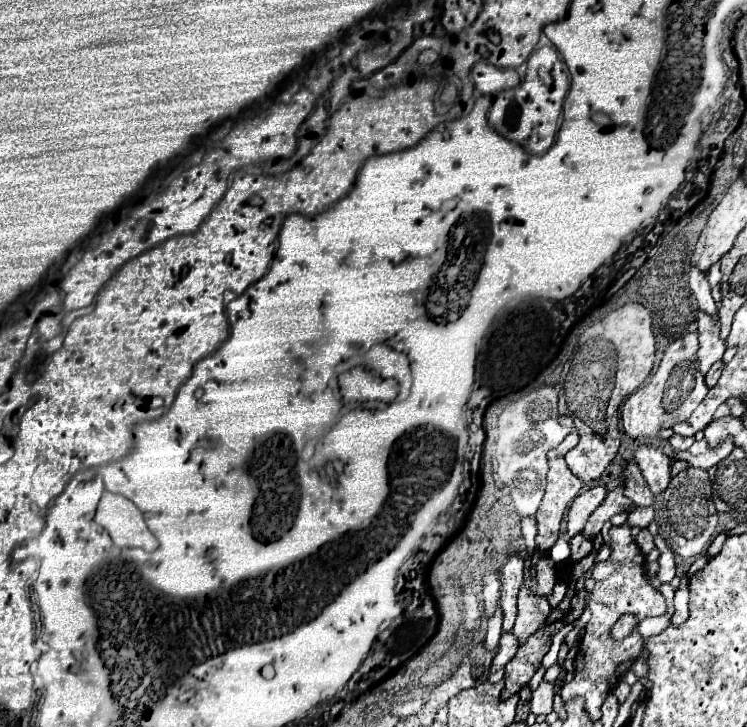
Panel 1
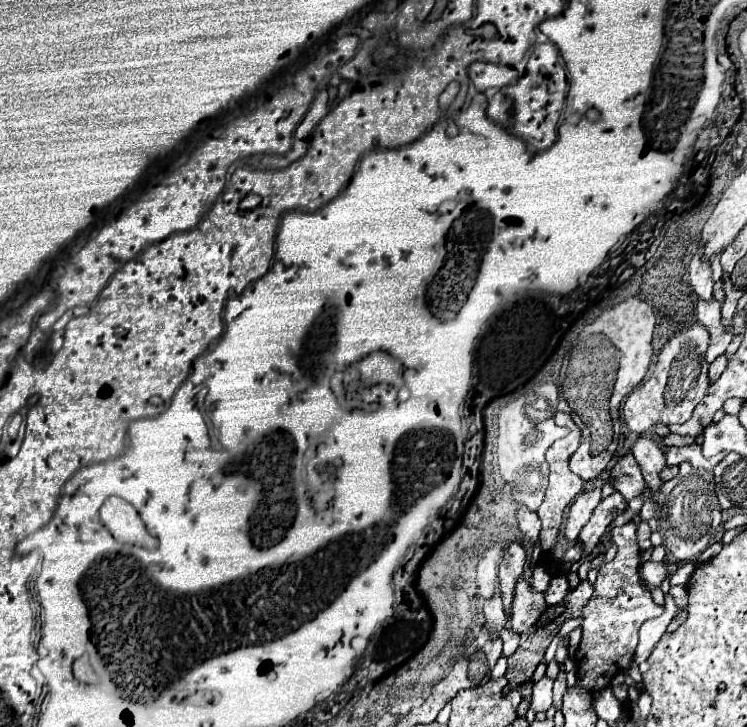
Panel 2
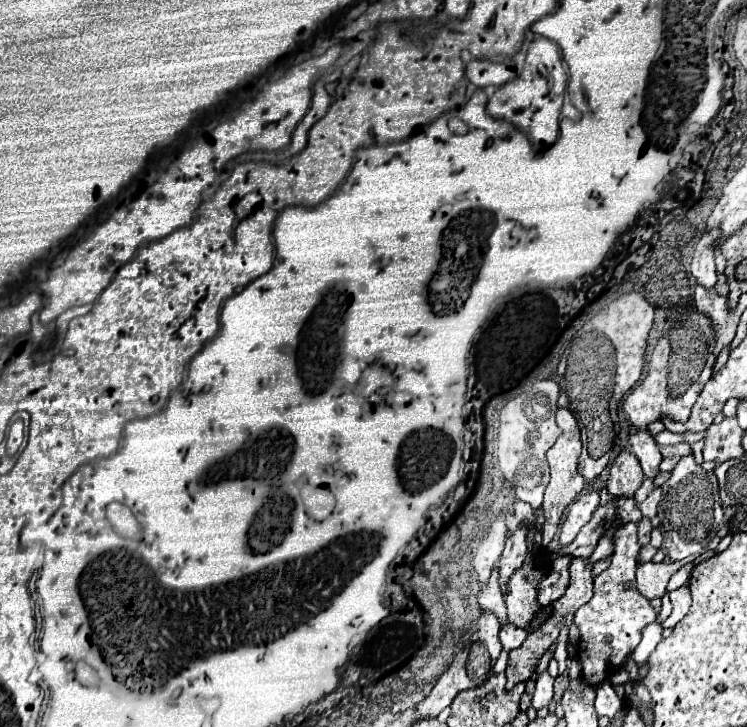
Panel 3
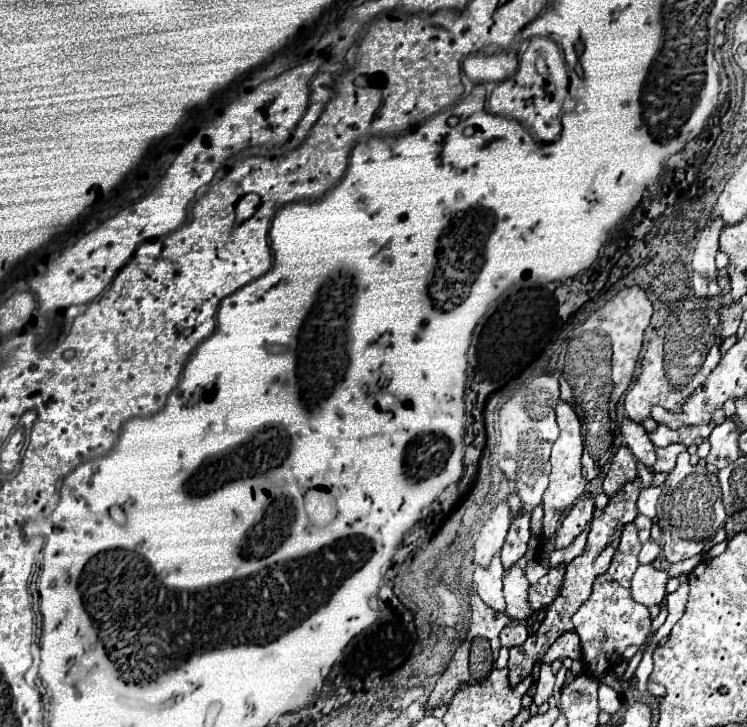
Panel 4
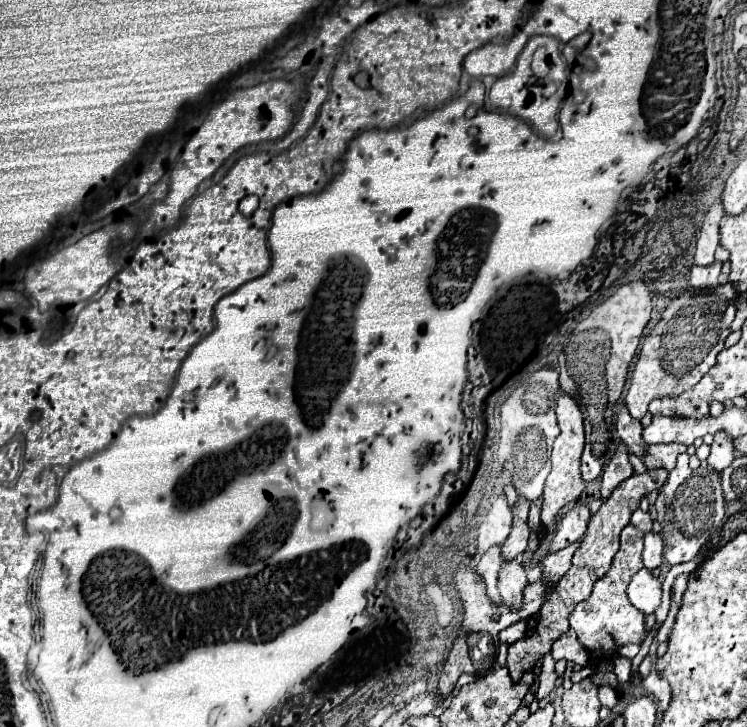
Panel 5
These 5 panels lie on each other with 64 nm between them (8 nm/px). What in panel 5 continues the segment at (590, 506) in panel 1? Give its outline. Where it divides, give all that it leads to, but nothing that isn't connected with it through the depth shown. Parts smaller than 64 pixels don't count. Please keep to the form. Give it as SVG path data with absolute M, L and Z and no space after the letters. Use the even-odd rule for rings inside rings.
M576 504L572 510L568 510L556 526L556 534L554 534L554 540L552 540L548 552L558 552L558 550L578 542L588 528L588 520L590 520L588 506Z

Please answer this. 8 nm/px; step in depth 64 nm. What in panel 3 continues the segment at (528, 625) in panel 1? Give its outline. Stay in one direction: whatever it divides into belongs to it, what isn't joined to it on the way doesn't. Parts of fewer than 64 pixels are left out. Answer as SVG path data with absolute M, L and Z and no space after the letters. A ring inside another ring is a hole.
M516 570L512 580L508 580L506 606L508 620L518 628L526 628L534 618L536 610L540 608L536 604L536 586L524 578L522 570Z

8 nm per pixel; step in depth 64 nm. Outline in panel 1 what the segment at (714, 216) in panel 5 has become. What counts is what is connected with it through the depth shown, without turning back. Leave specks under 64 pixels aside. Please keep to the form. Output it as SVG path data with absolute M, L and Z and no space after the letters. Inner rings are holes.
M690 268L690 290L696 296L700 310L704 310L704 312L708 312L712 316L718 312L718 308L714 304L714 298L712 298L712 290L710 290L708 278L706 278L704 272L700 272L696 268Z

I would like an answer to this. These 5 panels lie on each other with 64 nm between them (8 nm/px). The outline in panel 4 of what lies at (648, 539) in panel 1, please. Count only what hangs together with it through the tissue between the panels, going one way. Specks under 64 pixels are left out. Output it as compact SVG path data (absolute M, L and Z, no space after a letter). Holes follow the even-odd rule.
M638 514L638 516L636 516L636 520L634 520L634 524L636 524L636 528L638 528L638 536L640 536L640 540L642 540L642 542L646 542L646 540L650 538L652 520L650 520L648 516L644 516L644 514Z

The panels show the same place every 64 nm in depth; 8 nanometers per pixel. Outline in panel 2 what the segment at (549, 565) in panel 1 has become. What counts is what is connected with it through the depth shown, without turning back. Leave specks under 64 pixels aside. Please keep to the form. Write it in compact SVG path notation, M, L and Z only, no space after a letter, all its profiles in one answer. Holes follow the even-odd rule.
M536 566L534 568L534 574L532 574L532 586L538 590L538 592L544 592L550 584L550 574L544 566Z

